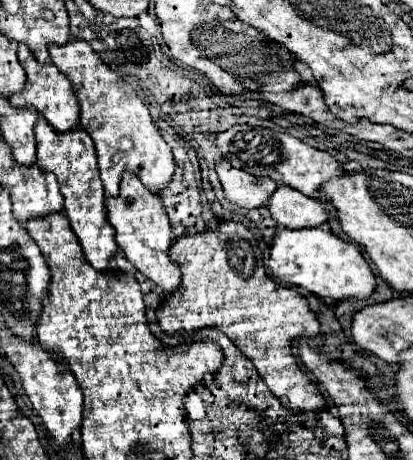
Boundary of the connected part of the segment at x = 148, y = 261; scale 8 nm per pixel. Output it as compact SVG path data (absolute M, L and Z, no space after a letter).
M125 172L121 176L119 196L105 198L105 210L107 210L107 220L115 230L115 240L119 248L125 252L127 260L133 262L133 266L141 274L145 274L149 280L161 286L165 294L171 294L181 282L181 272L179 272L179 266L169 258L173 232L171 232L167 210L161 202L161 196L147 190L135 174Z

